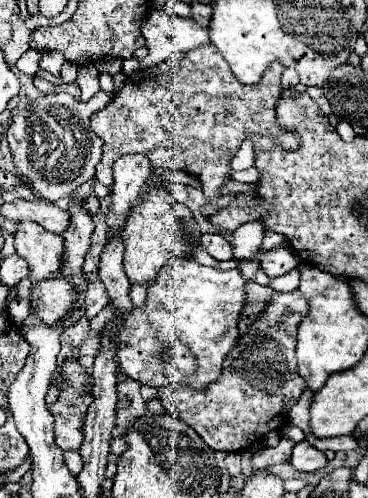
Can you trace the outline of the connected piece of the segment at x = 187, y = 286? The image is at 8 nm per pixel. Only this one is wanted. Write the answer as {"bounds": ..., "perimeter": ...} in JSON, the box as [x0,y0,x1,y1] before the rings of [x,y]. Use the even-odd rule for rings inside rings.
{"bounds":[117,260,247,390],"perimeter":[[[173,260],[167,264],[165,270],[161,270],[161,276],[147,288],[147,300],[141,308],[133,308],[133,312],[127,316],[125,328],[119,334],[119,352],[117,352],[117,362],[119,368],[123,370],[125,376],[137,380],[139,384],[145,386],[155,386],[155,388],[165,388],[167,384],[185,384],[195,390],[205,390],[213,380],[221,376],[223,370],[223,360],[225,356],[237,346],[239,342],[239,320],[243,314],[243,308],[247,306],[247,296],[245,296],[247,280],[243,278],[241,270],[219,270],[211,266],[201,266],[193,260]],[[167,336],[179,336],[181,342],[185,342],[193,354],[197,356],[199,370],[197,376],[185,378],[183,376],[171,376],[167,370],[163,370],[161,360],[157,360],[157,348],[165,346]],[[131,354],[137,356],[137,362],[131,362]]]}

